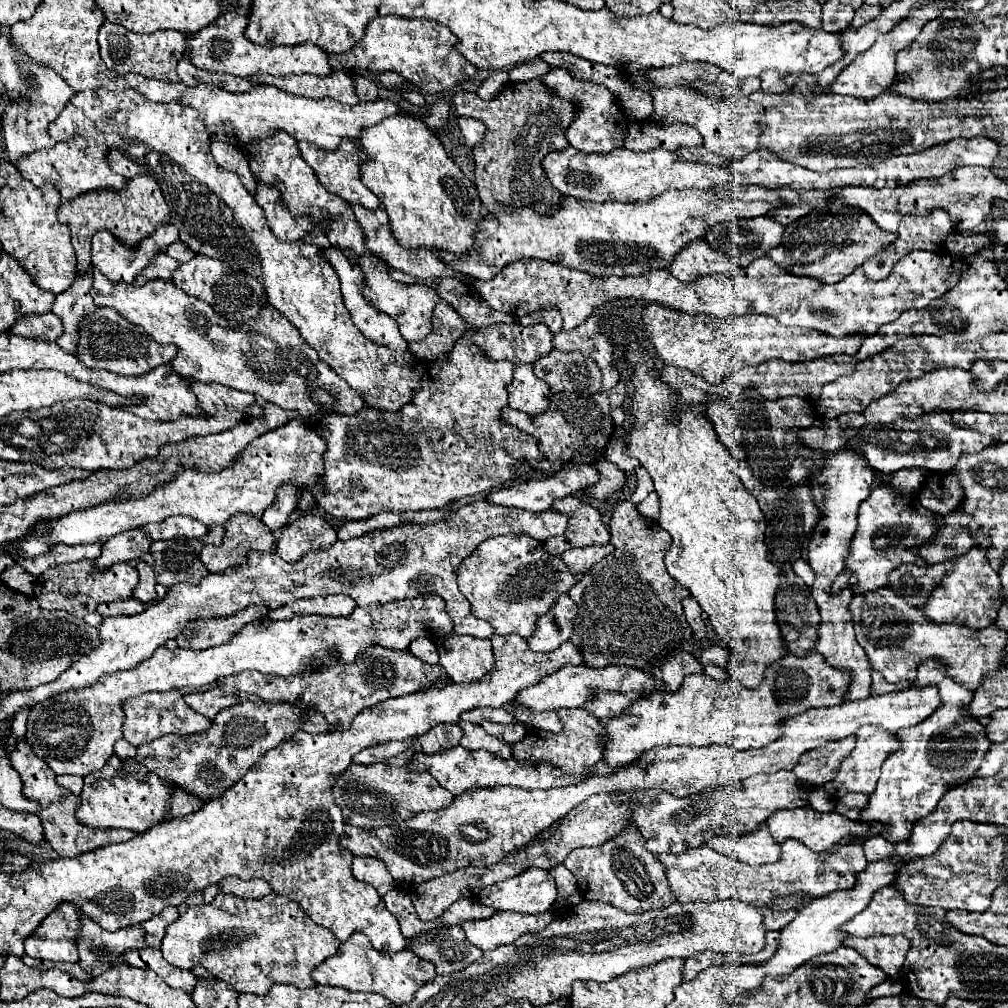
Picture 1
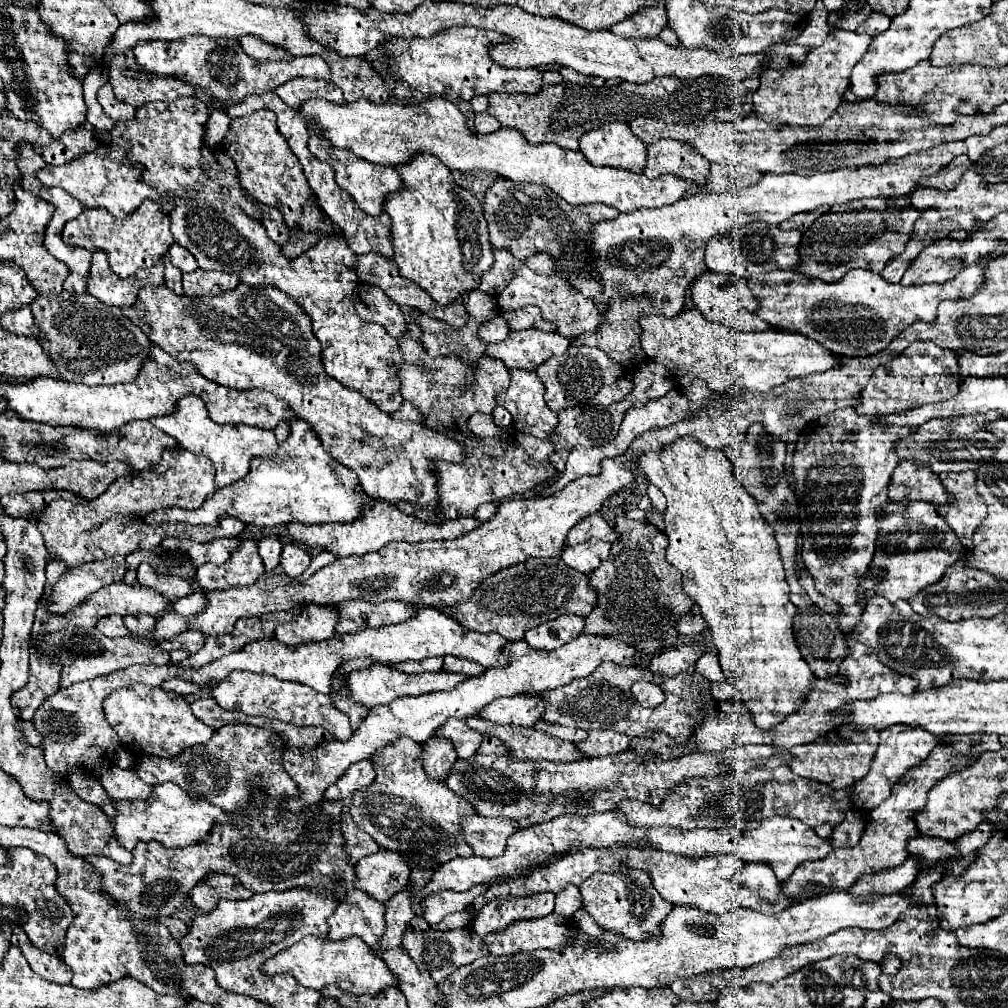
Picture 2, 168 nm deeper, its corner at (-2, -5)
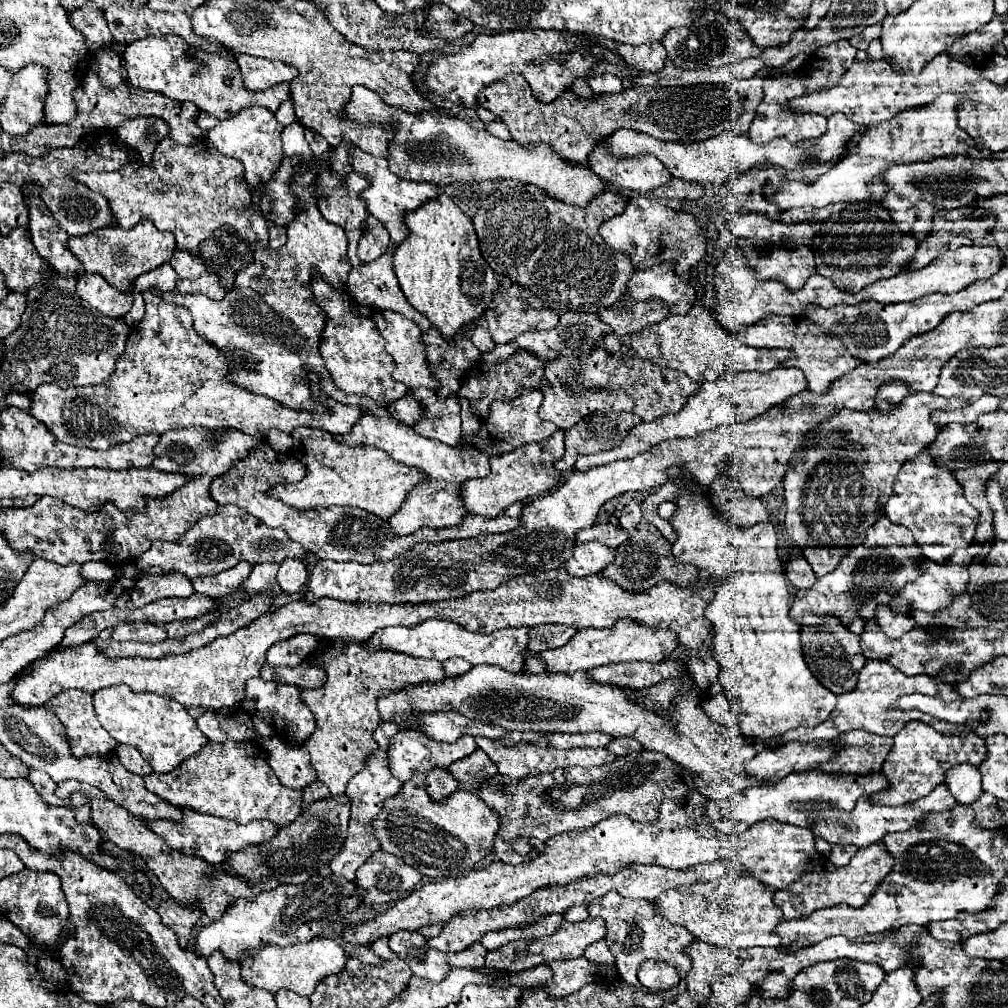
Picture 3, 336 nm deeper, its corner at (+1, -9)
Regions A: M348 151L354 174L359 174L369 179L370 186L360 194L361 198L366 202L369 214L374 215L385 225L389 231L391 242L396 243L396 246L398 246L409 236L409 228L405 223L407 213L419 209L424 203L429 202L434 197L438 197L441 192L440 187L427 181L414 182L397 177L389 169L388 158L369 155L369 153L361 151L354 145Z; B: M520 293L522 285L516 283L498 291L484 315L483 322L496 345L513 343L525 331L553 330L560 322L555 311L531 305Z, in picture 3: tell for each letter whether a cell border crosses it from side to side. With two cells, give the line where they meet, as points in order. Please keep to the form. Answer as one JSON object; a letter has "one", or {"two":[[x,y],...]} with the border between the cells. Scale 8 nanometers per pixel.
{"A":"one","B":"one"}

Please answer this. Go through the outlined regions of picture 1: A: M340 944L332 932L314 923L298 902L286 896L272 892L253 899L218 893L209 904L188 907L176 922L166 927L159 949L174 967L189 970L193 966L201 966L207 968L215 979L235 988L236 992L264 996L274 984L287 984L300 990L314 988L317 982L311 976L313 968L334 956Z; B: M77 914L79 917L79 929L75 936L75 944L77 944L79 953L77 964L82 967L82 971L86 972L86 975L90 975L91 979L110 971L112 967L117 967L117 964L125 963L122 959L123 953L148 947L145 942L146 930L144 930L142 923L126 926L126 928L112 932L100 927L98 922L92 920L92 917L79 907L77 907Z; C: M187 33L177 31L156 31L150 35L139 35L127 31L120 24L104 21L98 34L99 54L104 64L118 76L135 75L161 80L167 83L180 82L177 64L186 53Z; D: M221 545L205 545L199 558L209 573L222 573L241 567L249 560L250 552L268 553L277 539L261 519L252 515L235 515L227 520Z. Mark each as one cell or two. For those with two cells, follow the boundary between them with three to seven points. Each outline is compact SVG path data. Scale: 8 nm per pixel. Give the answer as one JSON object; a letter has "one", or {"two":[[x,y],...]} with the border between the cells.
{"A":"one","B":"one","C":"one","D":"one"}

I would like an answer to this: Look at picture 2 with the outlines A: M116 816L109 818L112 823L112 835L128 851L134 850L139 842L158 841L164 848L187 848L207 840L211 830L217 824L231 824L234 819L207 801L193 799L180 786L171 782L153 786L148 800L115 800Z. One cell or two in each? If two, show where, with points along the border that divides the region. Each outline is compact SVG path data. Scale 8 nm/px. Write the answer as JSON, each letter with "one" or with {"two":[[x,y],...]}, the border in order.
{"A":"one"}

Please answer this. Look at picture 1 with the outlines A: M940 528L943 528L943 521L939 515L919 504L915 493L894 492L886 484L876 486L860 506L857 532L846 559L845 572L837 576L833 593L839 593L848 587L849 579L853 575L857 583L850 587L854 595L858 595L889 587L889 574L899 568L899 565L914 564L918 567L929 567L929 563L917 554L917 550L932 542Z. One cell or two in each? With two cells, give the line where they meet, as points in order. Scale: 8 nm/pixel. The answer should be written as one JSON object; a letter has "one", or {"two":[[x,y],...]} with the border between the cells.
{"A":"one"}

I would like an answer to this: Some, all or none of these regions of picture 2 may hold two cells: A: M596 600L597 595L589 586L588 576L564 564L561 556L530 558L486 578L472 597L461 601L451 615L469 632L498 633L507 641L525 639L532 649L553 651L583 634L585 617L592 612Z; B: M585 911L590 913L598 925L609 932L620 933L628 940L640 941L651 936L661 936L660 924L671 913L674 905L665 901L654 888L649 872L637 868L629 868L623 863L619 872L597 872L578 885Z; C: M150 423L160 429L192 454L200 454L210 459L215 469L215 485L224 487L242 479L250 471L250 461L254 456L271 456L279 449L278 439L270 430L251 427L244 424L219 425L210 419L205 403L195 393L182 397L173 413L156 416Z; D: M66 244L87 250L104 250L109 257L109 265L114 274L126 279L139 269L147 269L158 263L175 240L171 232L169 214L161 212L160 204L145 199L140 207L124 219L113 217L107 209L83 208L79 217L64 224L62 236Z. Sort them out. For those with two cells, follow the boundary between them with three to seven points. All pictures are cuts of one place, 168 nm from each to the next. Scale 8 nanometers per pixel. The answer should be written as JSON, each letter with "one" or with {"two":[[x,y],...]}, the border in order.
{"A":{"two":[[584,617],[570,612],[562,613],[529,629],[523,635],[524,638]]},"B":"one","C":"one","D":"one"}

